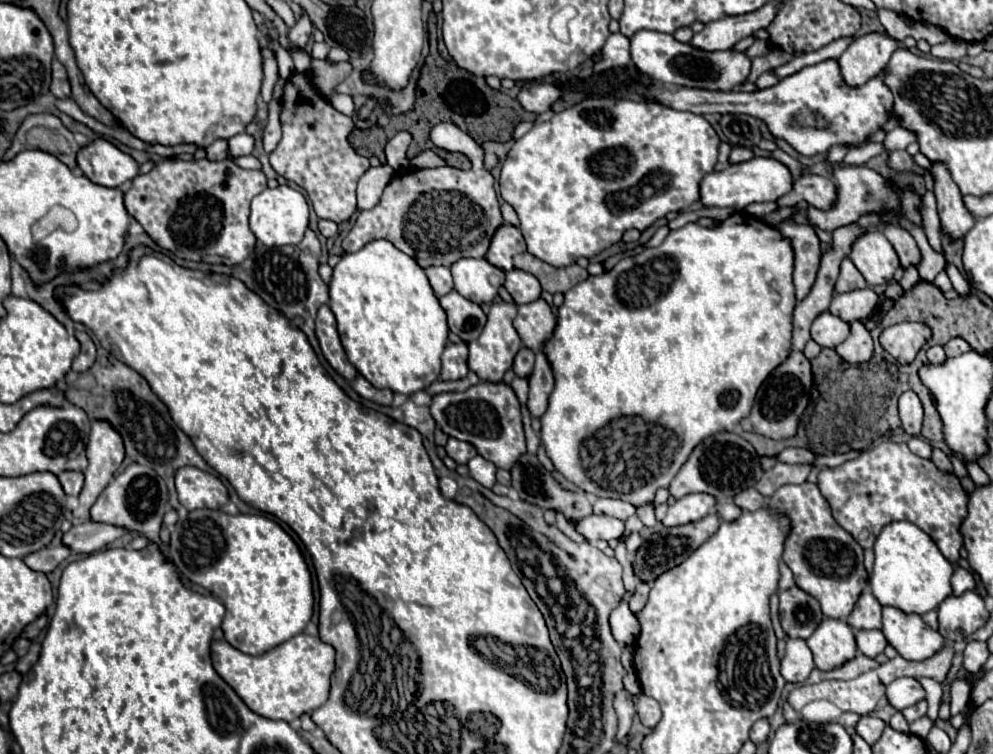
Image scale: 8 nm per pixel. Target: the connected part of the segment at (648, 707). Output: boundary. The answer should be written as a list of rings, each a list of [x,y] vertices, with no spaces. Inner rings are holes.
[[[640,695],[638,697],[638,717],[640,717],[640,723],[644,727],[650,727],[654,729],[660,719],[662,719],[662,711],[658,709],[658,703],[646,695]]]

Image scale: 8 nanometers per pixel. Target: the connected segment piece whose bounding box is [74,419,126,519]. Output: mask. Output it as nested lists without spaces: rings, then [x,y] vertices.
[[[94,419],[86,453],[90,461],[88,469],[84,471],[86,483],[80,495],[80,505],[78,509],[74,509],[74,515],[80,519],[88,519],[90,507],[114,477],[114,471],[118,471],[118,467],[122,465],[126,455],[124,439],[110,421]]]

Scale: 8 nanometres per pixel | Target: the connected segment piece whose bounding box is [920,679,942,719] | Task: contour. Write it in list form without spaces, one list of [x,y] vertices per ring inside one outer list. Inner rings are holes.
[[[920,679],[922,687],[928,693],[928,715],[934,719],[938,717],[938,707],[940,707],[940,697],[942,697],[942,685],[934,679]]]

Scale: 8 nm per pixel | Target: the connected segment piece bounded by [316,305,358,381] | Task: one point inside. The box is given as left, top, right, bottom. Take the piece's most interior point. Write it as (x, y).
(325, 321)

